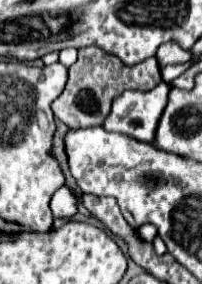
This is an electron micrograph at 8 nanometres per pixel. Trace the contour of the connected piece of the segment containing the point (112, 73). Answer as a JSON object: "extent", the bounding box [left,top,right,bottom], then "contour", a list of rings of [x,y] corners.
{"extent":[52,47,162,129],"contour":[[[86,47],[86,49],[78,51],[78,61],[70,67],[68,85],[60,93],[60,97],[54,99],[52,111],[70,129],[104,125],[104,119],[110,113],[114,97],[122,95],[128,89],[150,91],[160,81],[162,81],[162,77],[160,77],[160,65],[158,65],[156,57],[150,57],[146,61],[130,67],[130,65],[124,65],[118,57],[106,53],[106,51],[98,49],[98,47]]]}

